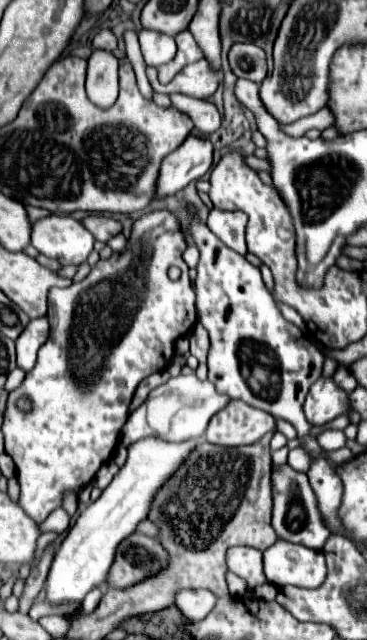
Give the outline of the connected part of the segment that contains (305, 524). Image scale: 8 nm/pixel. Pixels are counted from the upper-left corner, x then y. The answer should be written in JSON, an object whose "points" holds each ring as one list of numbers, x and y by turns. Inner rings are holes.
{"points":[[288,463,272,467,272,527,280,539,286,539,290,543,298,543,310,549,322,549,326,543,326,537,332,533,326,529,322,515,318,511,316,495,308,483,308,475,292,469]]}

